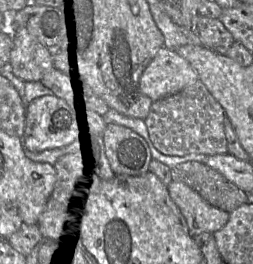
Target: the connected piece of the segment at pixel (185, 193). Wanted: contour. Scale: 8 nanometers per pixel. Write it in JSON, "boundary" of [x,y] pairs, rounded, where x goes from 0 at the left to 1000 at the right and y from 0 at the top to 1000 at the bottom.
{"boundary":[[[680,686],[664,701],[664,727],[723,811],[759,898],[802,879],[842,886],[905,837],[909,807],[830,777],[723,689]]]}

